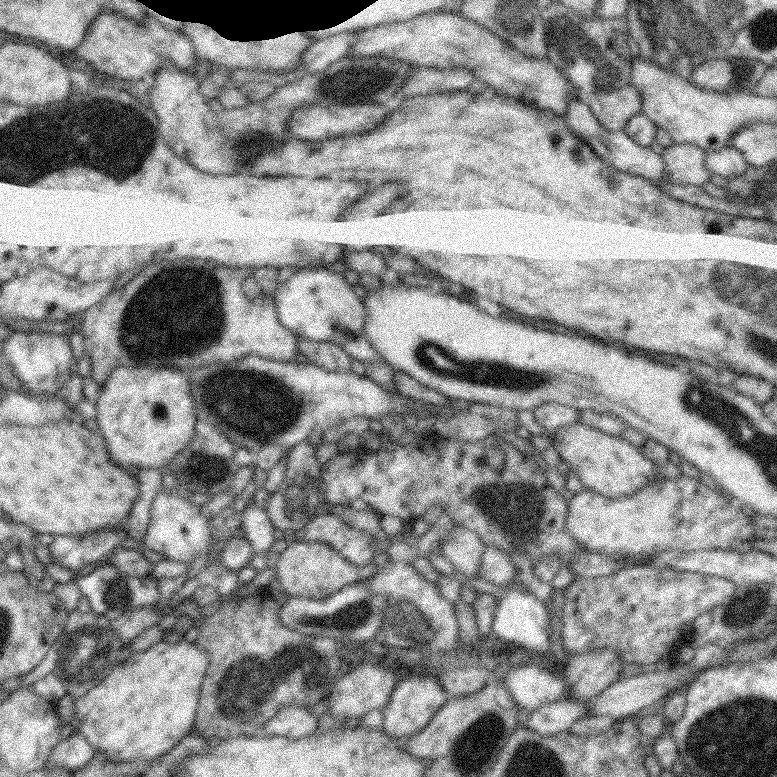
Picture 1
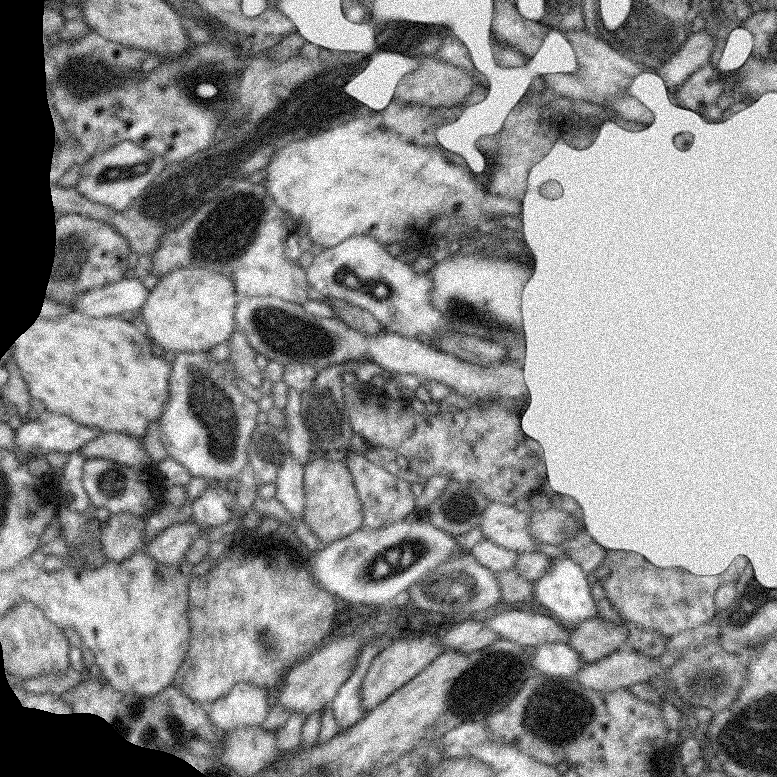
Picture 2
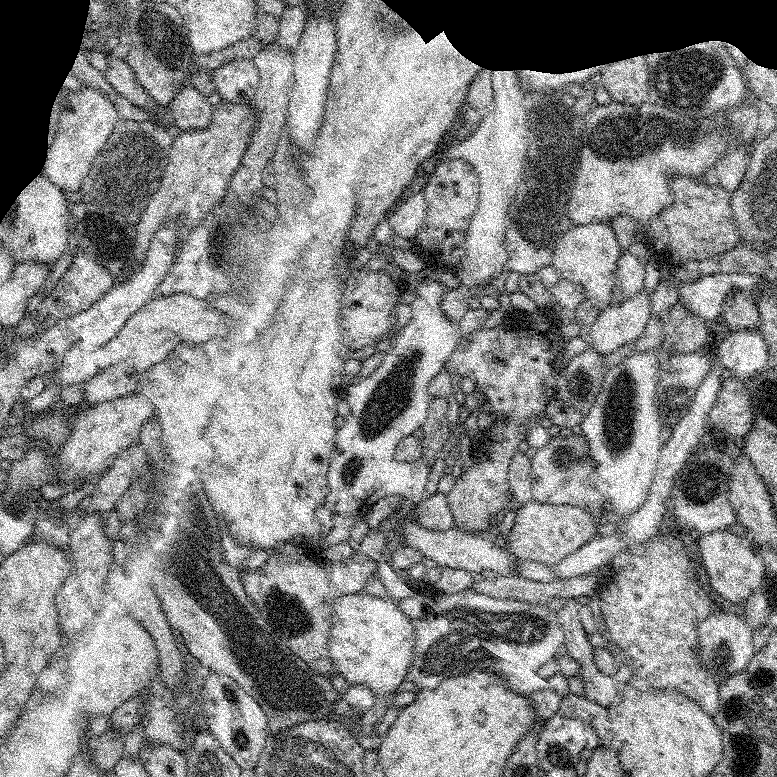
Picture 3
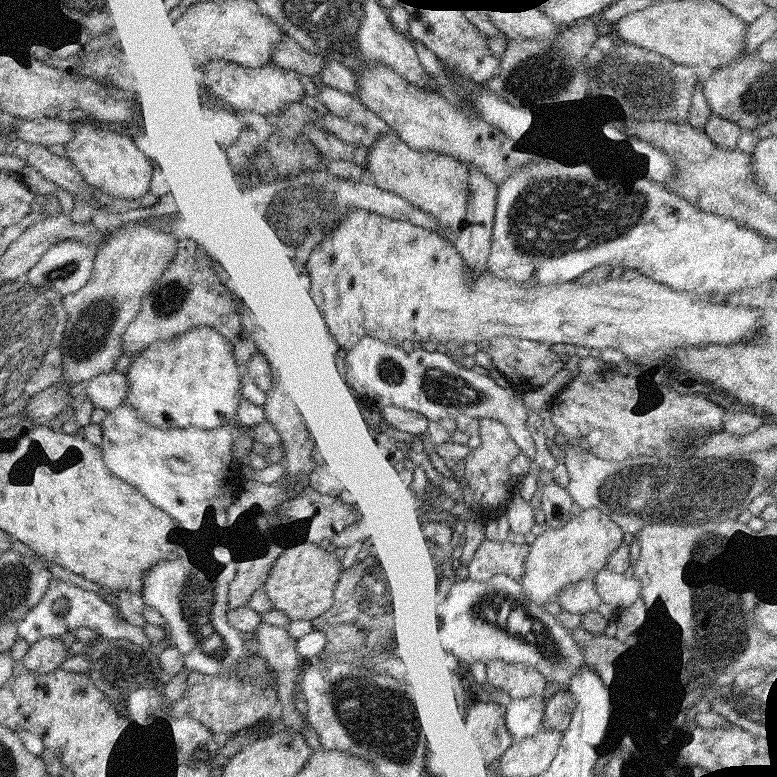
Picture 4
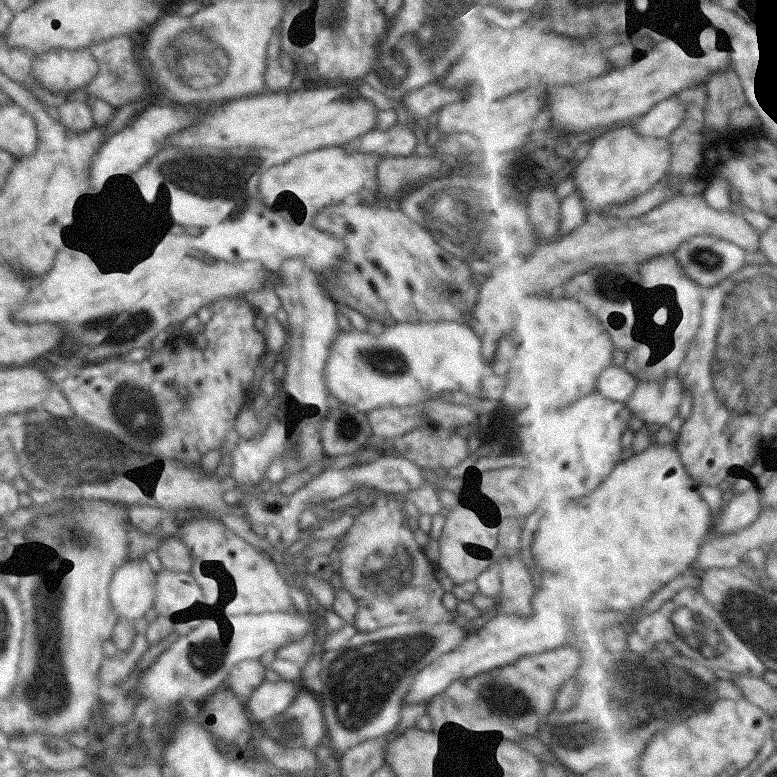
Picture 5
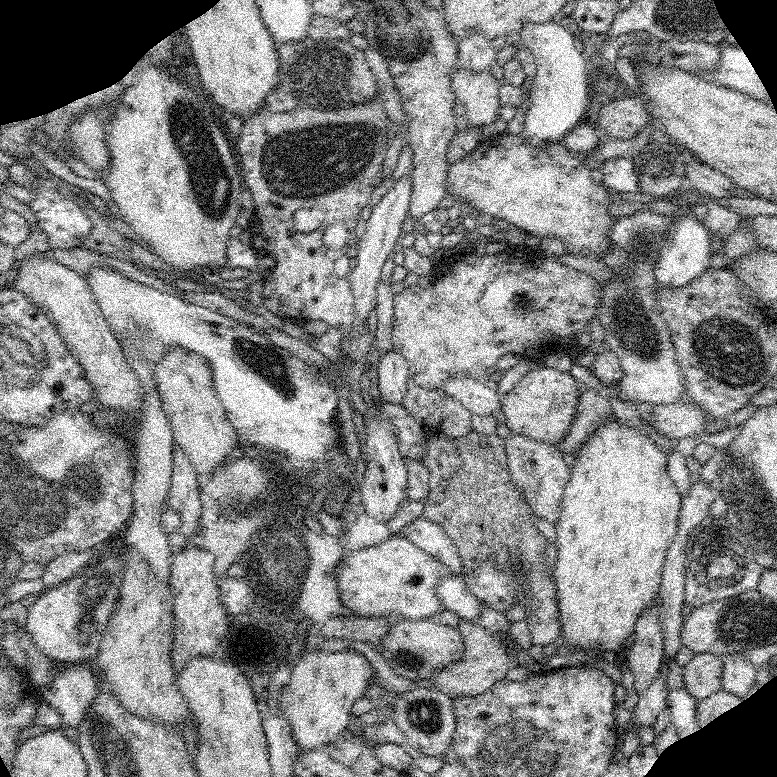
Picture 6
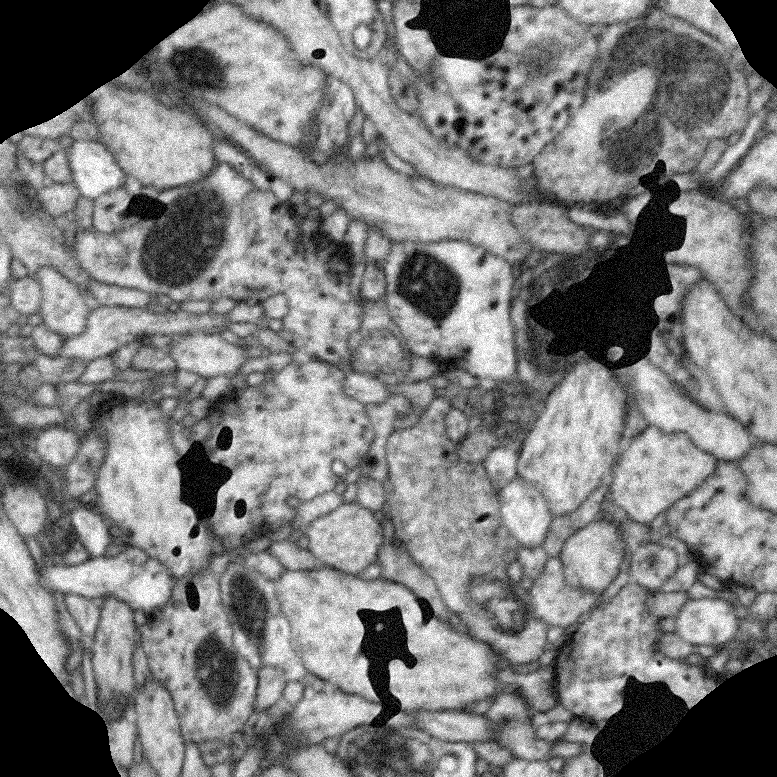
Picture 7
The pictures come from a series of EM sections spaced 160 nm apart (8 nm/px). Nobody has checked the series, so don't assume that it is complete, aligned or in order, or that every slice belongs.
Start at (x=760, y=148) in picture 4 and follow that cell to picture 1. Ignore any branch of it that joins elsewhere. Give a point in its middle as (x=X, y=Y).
(x=686, y=168)

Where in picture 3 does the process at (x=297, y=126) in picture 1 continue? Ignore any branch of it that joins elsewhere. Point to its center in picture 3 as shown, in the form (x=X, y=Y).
(x=174, y=395)

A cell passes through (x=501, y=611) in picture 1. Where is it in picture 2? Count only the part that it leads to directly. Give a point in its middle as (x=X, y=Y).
(x=562, y=589)

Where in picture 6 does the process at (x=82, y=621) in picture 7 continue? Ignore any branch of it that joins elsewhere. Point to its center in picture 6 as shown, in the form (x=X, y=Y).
(x=705, y=178)

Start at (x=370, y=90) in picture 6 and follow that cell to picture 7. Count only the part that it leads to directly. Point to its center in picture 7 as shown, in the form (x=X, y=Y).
(x=110, y=211)

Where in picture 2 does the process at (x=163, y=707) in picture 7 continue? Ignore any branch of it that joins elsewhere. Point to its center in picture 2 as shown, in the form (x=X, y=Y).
(x=400, y=662)

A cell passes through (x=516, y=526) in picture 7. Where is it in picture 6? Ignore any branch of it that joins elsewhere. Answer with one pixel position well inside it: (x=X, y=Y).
(x=457, y=597)

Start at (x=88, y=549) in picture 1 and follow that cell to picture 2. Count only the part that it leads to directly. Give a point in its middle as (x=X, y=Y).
(x=51, y=432)

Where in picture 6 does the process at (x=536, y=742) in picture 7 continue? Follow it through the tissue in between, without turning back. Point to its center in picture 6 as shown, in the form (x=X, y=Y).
(x=652, y=702)

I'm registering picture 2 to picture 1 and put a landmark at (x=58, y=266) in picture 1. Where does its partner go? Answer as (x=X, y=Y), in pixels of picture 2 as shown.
(x=136, y=158)

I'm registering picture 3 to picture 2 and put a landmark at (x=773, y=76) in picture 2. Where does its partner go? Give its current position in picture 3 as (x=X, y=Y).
(x=187, y=47)

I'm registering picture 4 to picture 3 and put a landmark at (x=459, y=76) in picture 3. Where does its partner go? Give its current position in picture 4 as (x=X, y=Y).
(x=764, y=394)

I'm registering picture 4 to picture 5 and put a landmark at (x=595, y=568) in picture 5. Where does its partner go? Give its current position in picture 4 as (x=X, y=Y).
(x=145, y=567)

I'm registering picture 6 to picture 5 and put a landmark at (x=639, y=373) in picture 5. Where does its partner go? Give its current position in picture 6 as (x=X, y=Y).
(x=483, y=647)

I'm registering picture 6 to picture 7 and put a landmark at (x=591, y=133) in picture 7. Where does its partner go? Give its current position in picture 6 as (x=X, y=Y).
(x=80, y=442)

